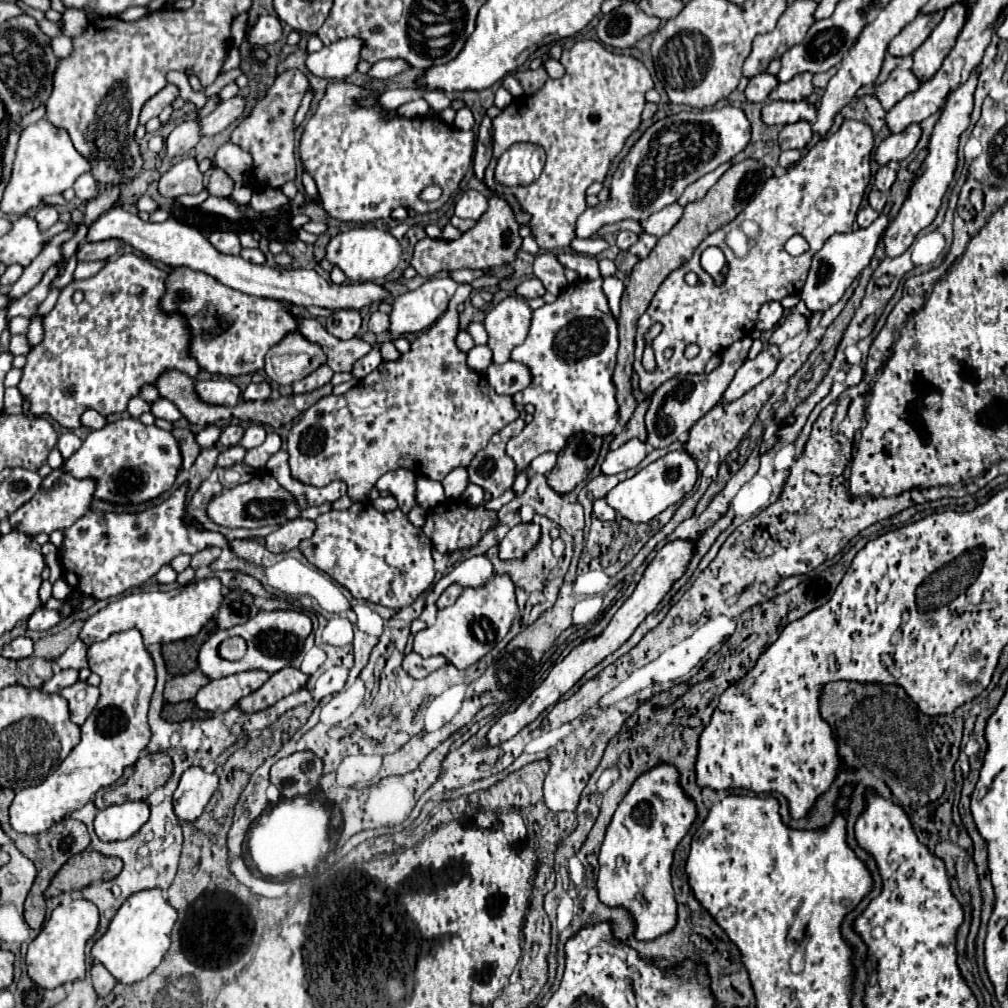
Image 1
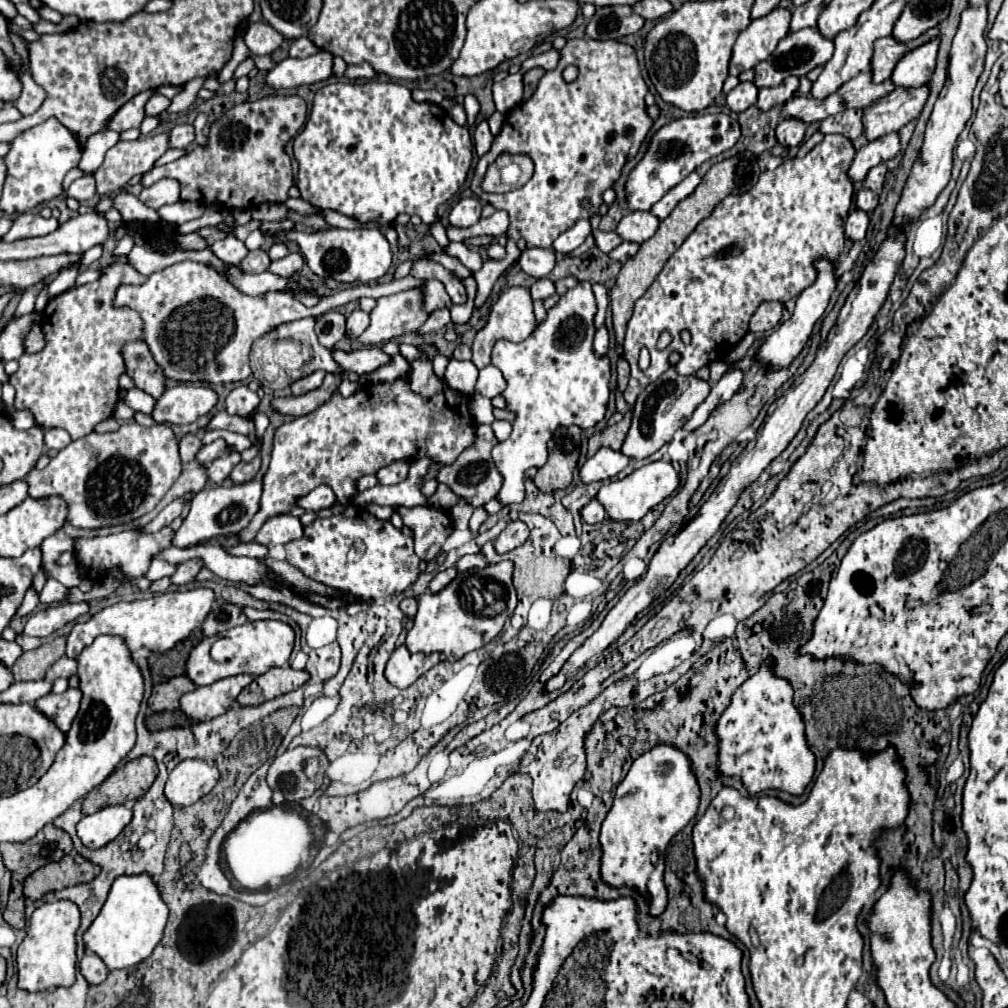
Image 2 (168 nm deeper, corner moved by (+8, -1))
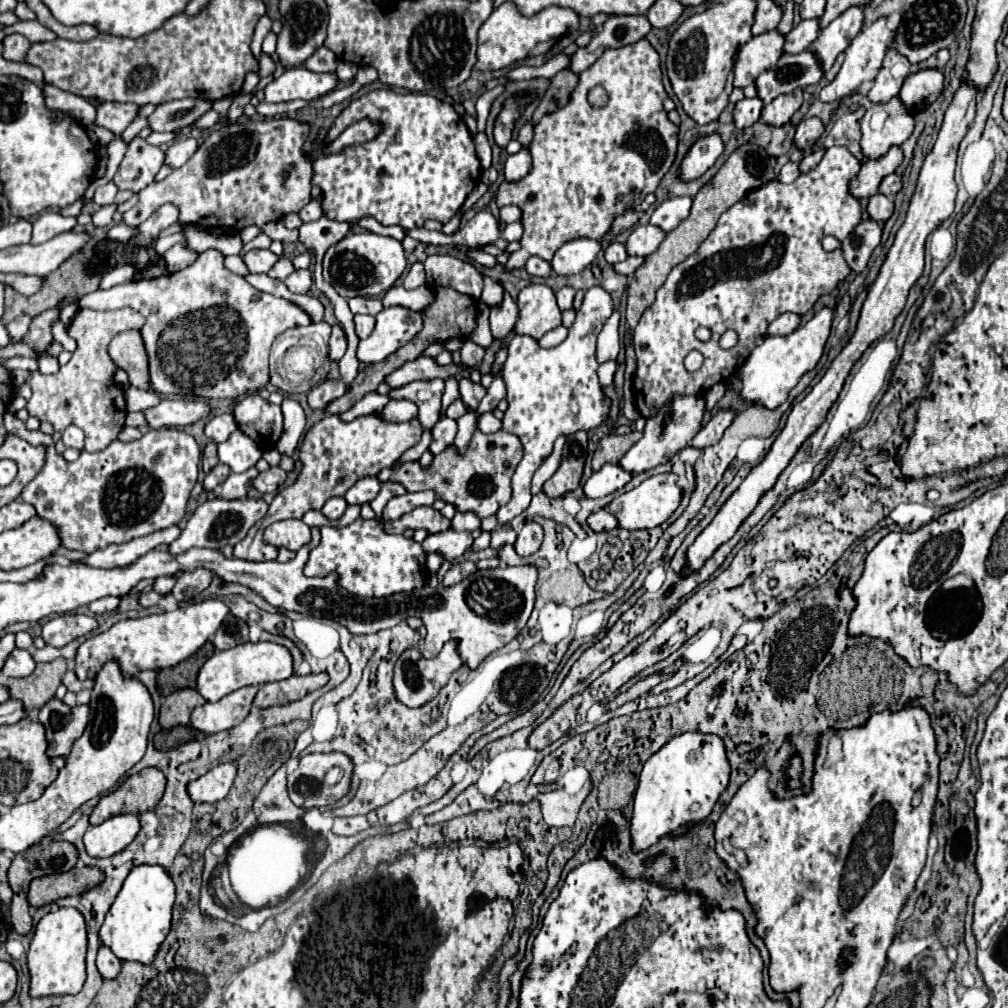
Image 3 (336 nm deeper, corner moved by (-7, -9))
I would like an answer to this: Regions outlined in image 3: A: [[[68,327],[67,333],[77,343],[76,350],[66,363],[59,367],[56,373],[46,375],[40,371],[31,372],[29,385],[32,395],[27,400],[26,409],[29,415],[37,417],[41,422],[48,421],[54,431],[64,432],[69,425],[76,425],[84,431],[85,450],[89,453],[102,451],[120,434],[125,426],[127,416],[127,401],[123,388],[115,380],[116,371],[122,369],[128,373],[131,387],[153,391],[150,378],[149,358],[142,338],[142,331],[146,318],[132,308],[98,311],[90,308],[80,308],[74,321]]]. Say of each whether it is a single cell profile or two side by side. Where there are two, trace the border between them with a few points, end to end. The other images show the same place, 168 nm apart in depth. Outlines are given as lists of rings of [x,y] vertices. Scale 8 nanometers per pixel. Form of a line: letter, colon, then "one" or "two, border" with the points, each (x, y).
A: two, border (138, 332), (120, 332), (107, 345), (107, 353), (119, 368)

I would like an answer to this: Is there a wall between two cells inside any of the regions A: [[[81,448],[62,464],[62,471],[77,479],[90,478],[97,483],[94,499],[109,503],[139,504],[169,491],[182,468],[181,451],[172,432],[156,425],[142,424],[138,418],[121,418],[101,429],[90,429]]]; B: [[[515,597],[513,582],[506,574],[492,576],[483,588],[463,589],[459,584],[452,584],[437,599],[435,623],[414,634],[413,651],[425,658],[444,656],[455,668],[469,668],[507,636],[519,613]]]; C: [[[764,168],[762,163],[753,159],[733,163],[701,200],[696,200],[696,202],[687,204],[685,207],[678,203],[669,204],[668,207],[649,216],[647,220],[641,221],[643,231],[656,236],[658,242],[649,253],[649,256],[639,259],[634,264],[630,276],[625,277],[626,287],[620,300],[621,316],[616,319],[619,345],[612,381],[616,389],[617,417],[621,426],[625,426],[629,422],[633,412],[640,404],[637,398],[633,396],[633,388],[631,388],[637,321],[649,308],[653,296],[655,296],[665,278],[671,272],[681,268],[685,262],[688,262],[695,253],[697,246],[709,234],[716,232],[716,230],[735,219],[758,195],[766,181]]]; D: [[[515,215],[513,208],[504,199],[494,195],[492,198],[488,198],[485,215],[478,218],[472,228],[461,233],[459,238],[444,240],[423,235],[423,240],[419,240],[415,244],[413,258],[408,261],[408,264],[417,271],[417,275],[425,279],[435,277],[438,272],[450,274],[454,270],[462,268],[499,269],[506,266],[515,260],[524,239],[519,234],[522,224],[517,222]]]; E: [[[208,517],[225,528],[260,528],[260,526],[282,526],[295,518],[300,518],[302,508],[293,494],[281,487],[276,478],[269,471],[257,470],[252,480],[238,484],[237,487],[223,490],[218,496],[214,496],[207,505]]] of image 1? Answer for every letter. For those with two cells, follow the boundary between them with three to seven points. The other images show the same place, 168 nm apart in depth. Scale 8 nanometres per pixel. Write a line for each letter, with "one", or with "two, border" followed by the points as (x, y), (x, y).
A: one
B: two, border (463, 589), (451, 604), (438, 610)
C: two, border (684, 207), (682, 215), (670, 230), (658, 238)
D: one
E: one

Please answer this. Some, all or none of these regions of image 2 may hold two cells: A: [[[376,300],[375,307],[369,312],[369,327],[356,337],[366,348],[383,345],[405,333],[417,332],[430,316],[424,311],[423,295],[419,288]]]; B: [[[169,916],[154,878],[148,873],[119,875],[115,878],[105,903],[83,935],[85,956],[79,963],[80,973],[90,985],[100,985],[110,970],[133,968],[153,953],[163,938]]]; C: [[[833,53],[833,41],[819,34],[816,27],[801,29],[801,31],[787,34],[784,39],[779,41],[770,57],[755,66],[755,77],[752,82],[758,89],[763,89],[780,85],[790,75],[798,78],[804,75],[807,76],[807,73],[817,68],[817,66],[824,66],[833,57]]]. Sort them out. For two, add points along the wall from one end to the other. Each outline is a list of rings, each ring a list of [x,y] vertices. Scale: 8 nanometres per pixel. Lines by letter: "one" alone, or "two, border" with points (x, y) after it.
A: one
B: two, border (86, 950), (94, 952), (110, 969)
C: one

